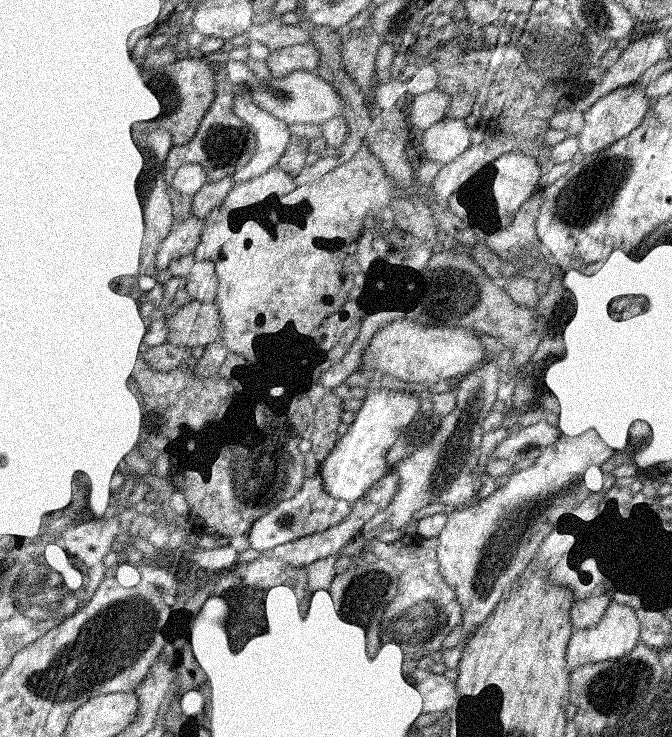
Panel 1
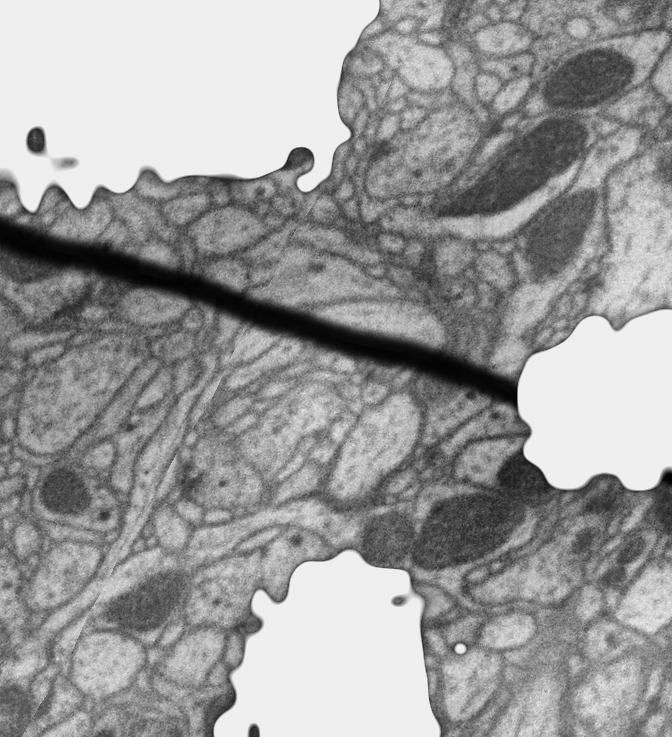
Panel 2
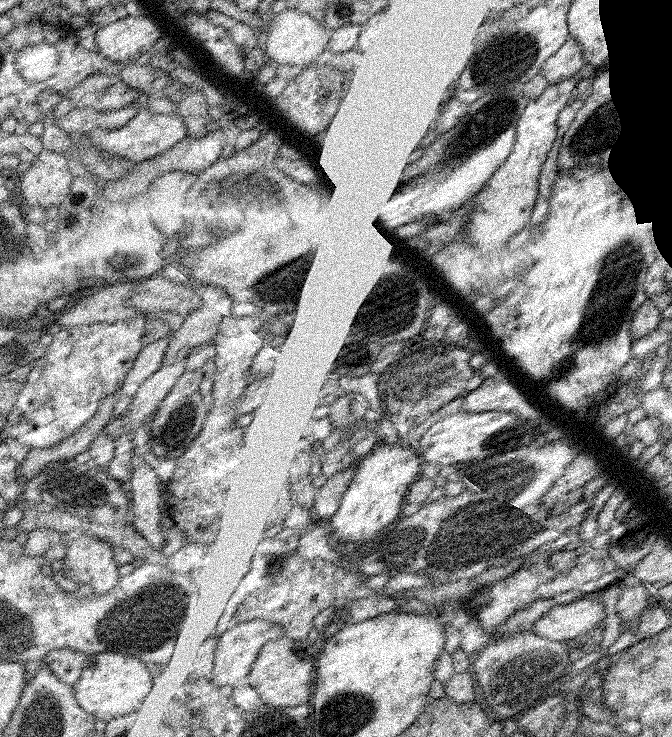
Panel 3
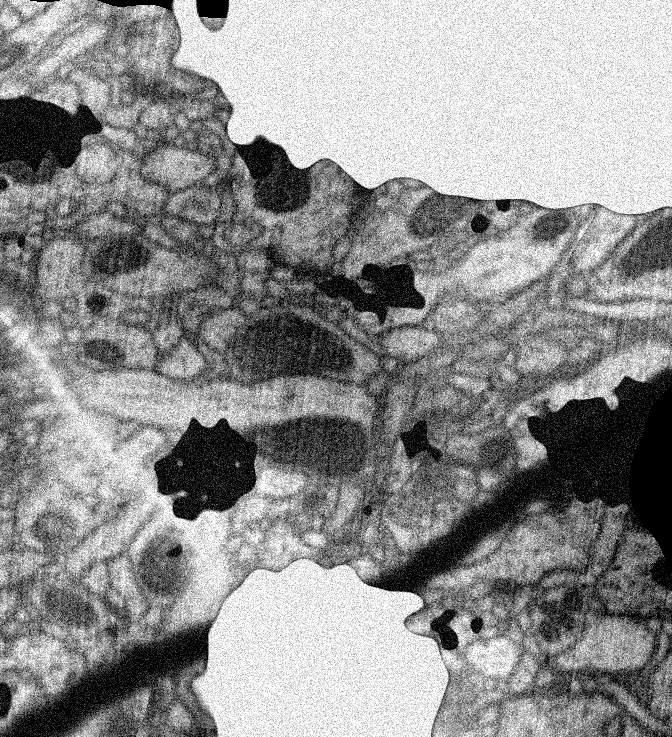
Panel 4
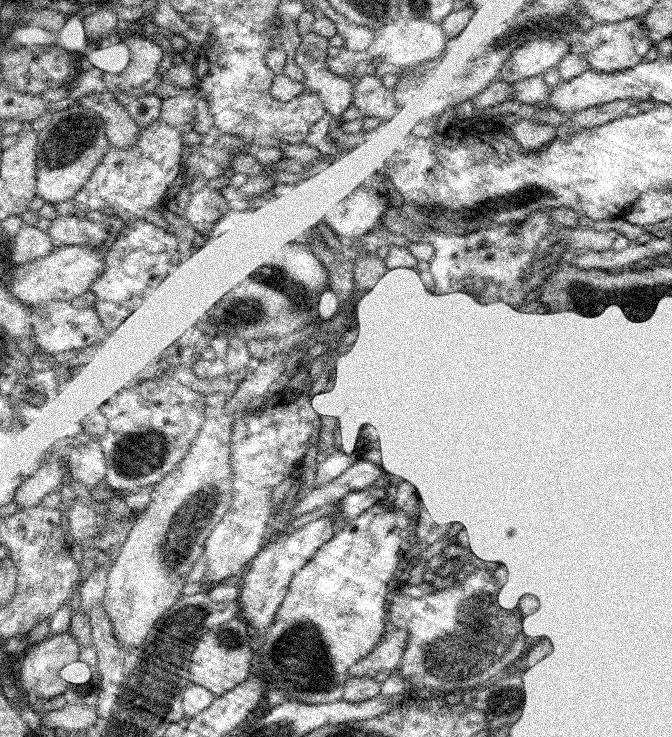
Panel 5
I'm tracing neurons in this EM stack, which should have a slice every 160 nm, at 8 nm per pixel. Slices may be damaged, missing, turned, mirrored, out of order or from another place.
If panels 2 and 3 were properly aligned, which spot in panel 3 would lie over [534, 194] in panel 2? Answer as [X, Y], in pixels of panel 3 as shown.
[470, 168]

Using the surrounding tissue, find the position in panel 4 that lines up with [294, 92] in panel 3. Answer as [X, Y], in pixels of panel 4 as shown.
[399, 205]

